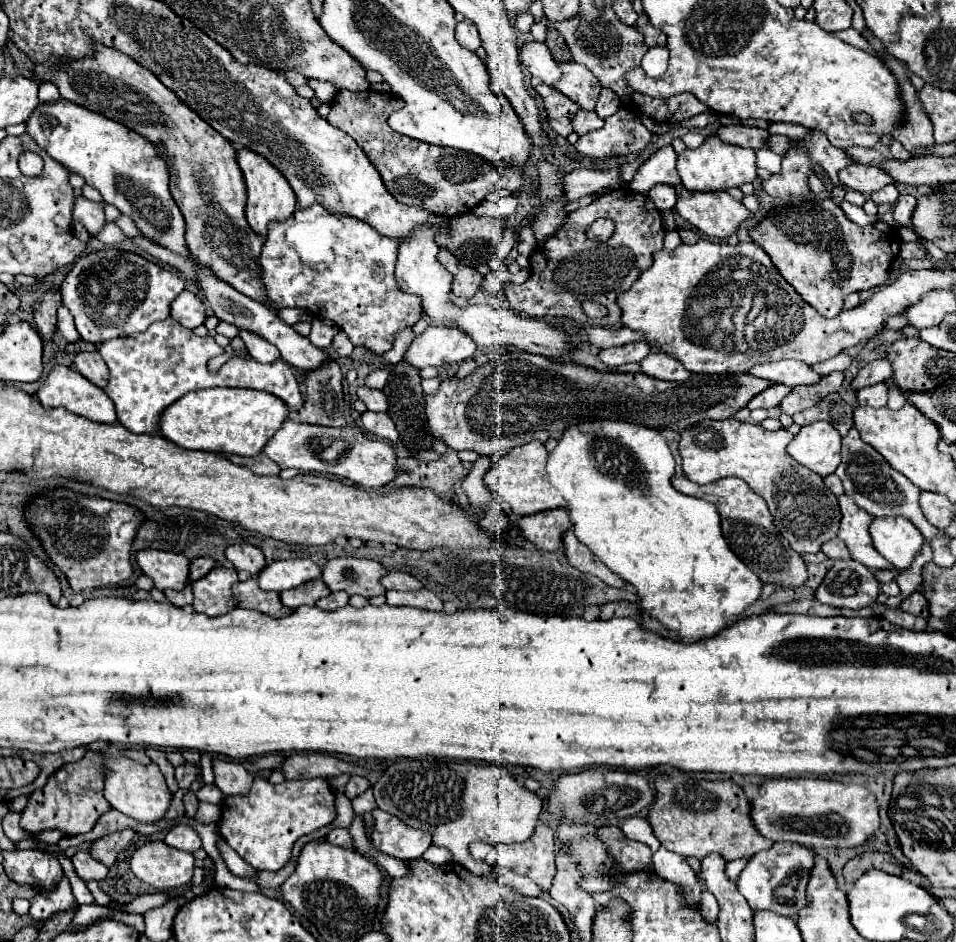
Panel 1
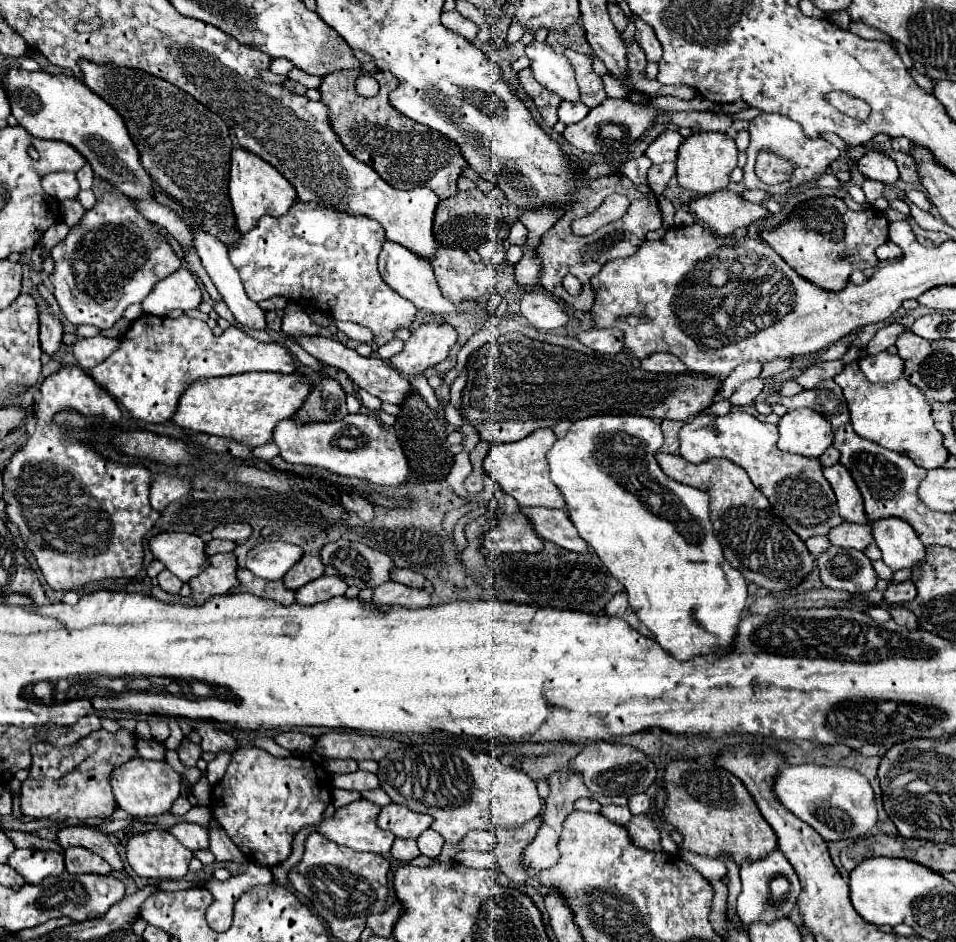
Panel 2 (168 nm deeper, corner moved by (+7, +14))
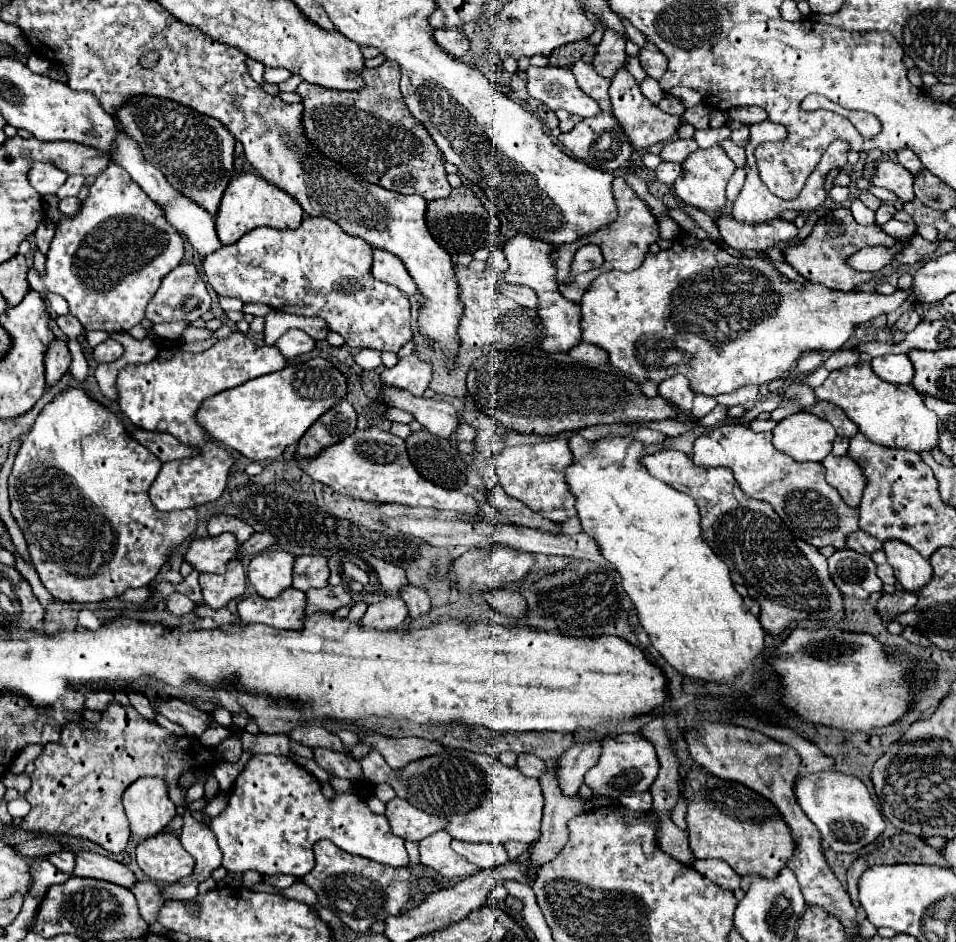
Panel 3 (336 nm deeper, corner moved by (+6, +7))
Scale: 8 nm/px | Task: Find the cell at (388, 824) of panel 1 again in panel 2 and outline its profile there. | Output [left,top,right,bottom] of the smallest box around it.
[377,804,431,838]

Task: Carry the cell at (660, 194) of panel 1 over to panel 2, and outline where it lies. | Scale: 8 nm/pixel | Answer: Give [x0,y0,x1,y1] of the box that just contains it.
[647,164,675,196]

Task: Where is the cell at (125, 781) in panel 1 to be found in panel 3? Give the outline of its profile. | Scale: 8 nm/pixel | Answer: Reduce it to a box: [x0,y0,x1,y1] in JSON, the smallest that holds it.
[124,777,176,839]

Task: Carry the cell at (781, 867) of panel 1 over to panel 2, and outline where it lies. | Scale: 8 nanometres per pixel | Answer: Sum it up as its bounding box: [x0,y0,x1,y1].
[737,850,801,926]

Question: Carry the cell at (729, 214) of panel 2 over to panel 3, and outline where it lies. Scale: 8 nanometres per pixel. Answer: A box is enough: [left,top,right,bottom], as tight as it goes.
[716,215,798,251]

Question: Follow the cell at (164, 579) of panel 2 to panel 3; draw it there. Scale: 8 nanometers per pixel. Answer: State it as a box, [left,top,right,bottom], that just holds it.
[166,593,194,617]

